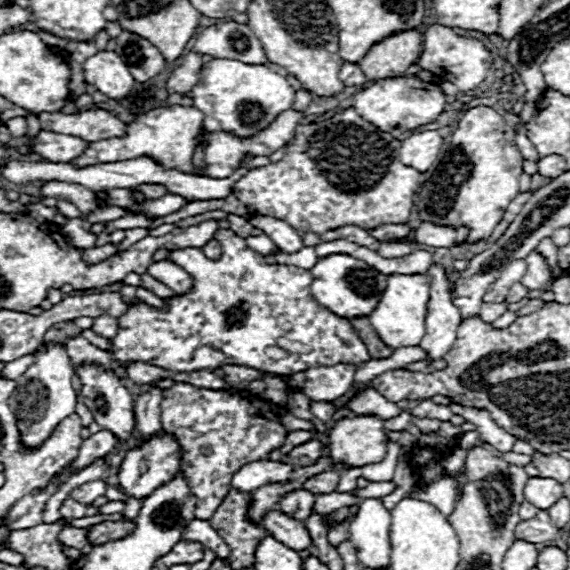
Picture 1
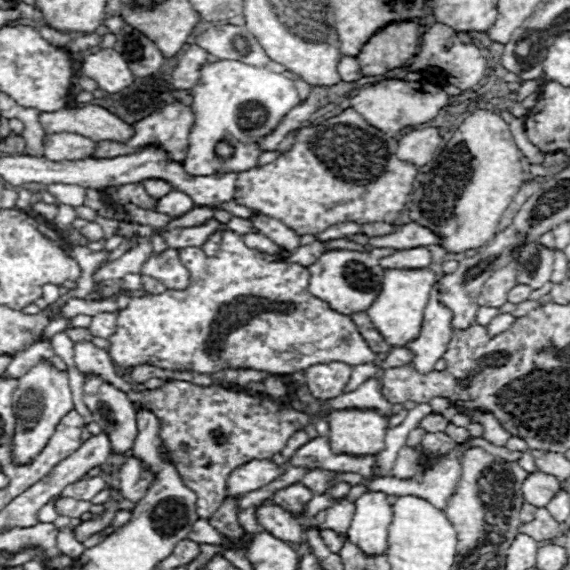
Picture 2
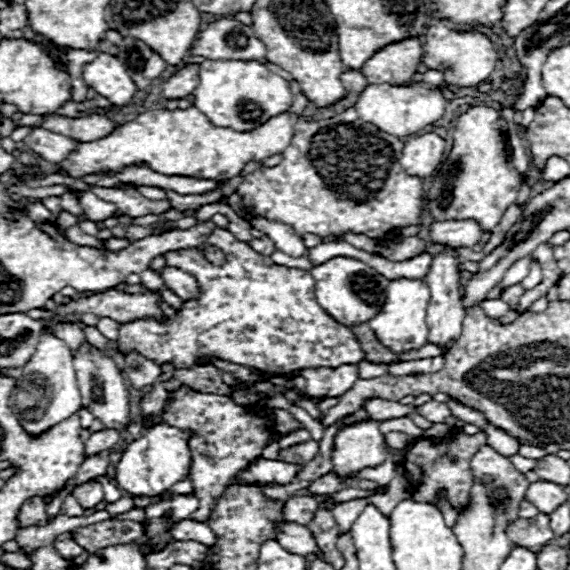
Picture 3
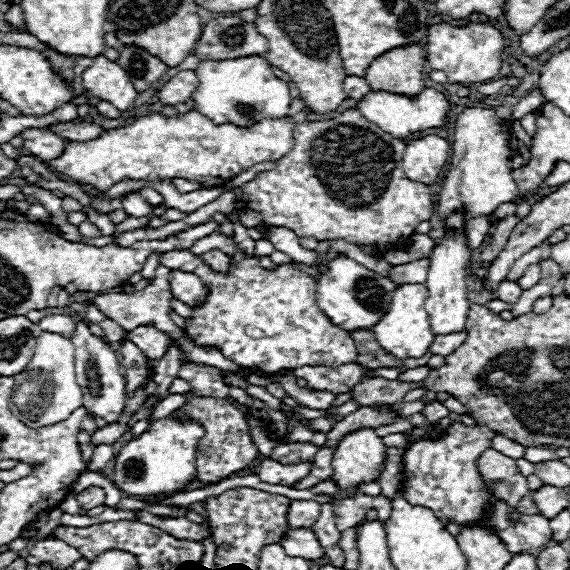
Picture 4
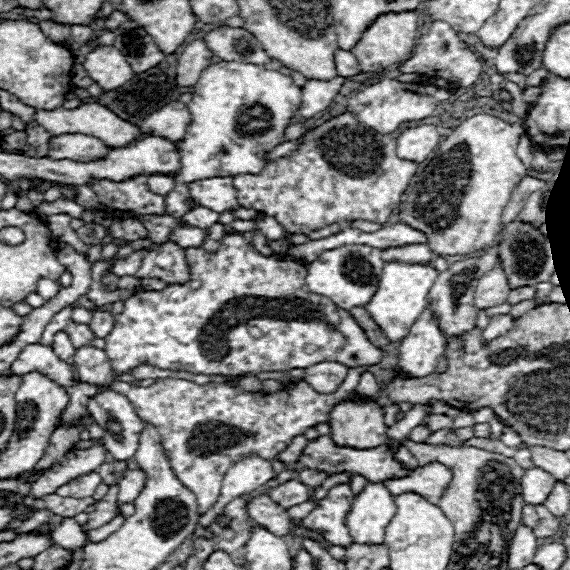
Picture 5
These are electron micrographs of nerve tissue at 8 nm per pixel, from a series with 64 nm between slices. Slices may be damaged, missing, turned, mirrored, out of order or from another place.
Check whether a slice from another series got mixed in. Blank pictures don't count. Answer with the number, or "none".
none

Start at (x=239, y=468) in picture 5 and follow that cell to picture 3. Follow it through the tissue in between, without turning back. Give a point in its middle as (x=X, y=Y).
(x=265, y=471)

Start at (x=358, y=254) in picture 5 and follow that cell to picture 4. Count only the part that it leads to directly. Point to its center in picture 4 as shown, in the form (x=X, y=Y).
(x=354, y=297)

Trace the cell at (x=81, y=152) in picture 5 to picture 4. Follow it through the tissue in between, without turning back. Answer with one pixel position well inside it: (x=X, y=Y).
(x=41, y=143)

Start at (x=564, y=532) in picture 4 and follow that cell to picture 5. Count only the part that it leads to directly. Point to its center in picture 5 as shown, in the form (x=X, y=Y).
(x=560, y=502)

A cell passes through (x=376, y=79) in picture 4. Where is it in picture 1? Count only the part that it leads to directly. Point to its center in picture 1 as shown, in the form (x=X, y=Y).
(x=389, y=57)

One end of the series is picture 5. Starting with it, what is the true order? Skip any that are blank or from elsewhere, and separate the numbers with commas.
5, 2, 1, 3, 4

